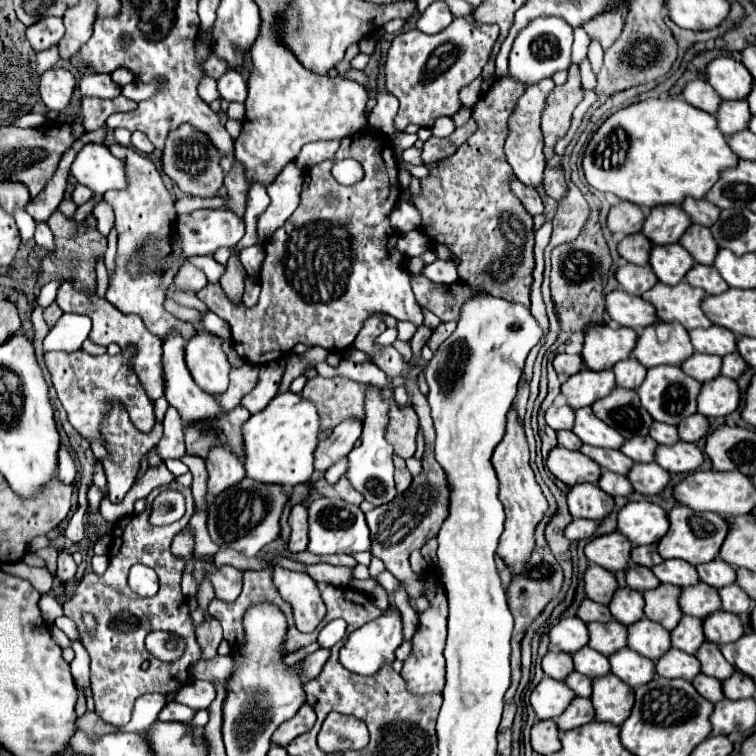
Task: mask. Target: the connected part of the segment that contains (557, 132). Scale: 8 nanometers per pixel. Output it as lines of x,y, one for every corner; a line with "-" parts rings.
569,66
569,78
563,86
555,86
553,94
547,98
547,108
541,120
543,136
545,136
545,156
553,156
555,142
565,136
571,124
571,114
575,106
581,102
581,80
579,80
579,68

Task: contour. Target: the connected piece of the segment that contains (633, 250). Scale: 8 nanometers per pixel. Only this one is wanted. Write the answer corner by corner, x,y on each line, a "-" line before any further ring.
629,234
619,242
619,254
631,264
647,264
653,244
643,234

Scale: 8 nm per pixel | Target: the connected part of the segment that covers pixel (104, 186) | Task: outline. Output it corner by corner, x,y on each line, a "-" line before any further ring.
85,144
77,152
69,172
93,194
105,194
107,190
125,186
123,162
117,160
109,148
101,144

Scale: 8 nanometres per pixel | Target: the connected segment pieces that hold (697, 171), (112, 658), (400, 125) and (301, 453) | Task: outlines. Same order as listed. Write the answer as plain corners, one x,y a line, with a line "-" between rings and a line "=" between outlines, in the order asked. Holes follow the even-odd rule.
649,98
611,114
599,126
585,148
583,172
589,186
601,192
613,192
621,200
633,202
641,208
653,208
659,204
681,204
687,196
703,198
717,182
721,168
731,168
737,160
737,154
733,154
725,136
717,130
715,116
693,108
681,98
=
173,480
164,488
154,489
146,497
146,509
143,514
133,514
119,520
113,528
113,544
109,552
109,568
103,576
97,574
87,574
83,580
75,586
75,594
63,604
65,616
69,616
79,630
81,644
91,656
91,688
93,688
93,698
95,698
95,712
109,724
115,726
125,726
131,720
133,704
139,696
157,692
157,694
167,694
175,688
181,686
181,678
177,672
187,672
183,670
185,664
181,660
177,662
161,662
153,654
147,652
145,648
145,636
155,630
171,632
185,642
185,652
183,656
199,656
201,650
195,642
195,632
191,624
191,614
185,602
185,596
181,592
181,574
185,568
185,562
181,558
175,558
171,554
171,540
179,534
179,530
189,522
193,514
193,496
191,488
185,488
185,500
187,500
187,514
169,526
153,526
149,522
151,516
152,503
162,491
177,490
180,485
-
133,564
145,564
153,568
159,576
159,592
153,598
141,598
137,596
129,586
127,586
127,574
-
89,612
97,620
97,634
89,636
83,622
81,614
-
149,660
151,666
149,670
141,670
141,664
=
455,18
439,34
427,36
421,30
409,30
395,36
385,60
385,86
399,100
395,128
404,131
407,124
431,128
439,116
451,116
461,106
457,92
471,84
489,62
499,28
493,24
477,26
465,18
=
277,394
269,406
253,414
243,424
243,466
249,478
263,484
279,484
293,488
309,482
313,474
313,452
319,442
319,414
313,404
305,402
299,394

